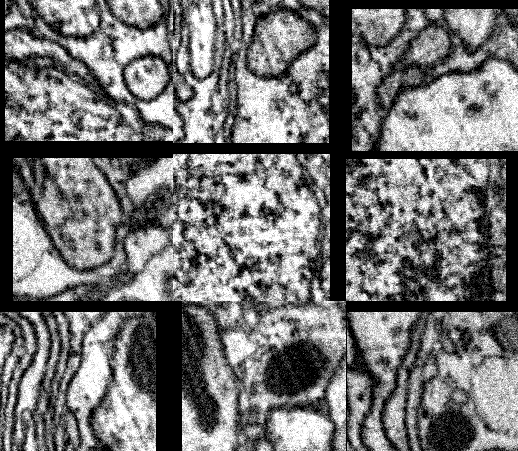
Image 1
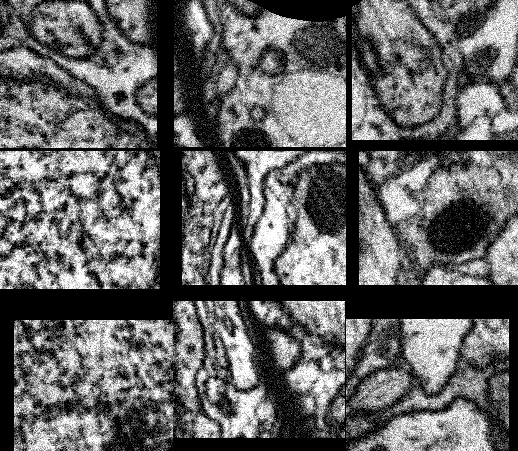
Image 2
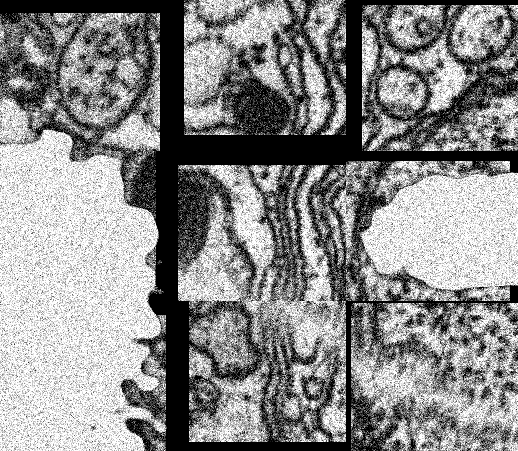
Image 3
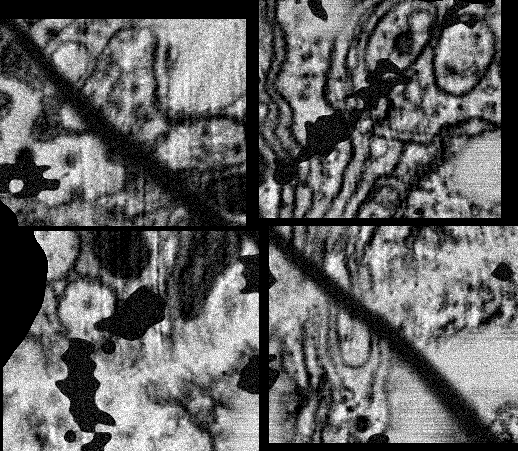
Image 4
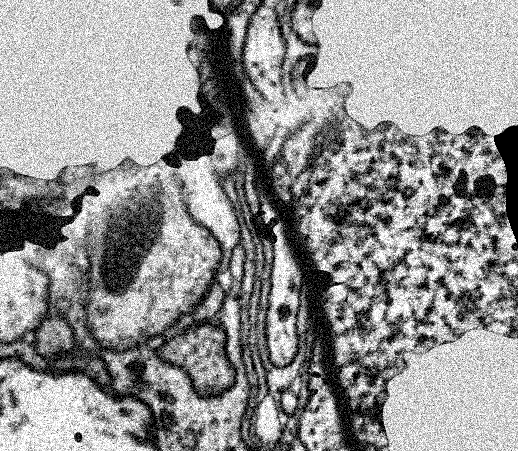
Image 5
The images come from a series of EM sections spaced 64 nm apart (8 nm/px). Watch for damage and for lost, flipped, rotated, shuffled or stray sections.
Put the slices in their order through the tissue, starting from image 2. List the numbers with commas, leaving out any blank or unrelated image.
2, 1, 3, 5, 4

